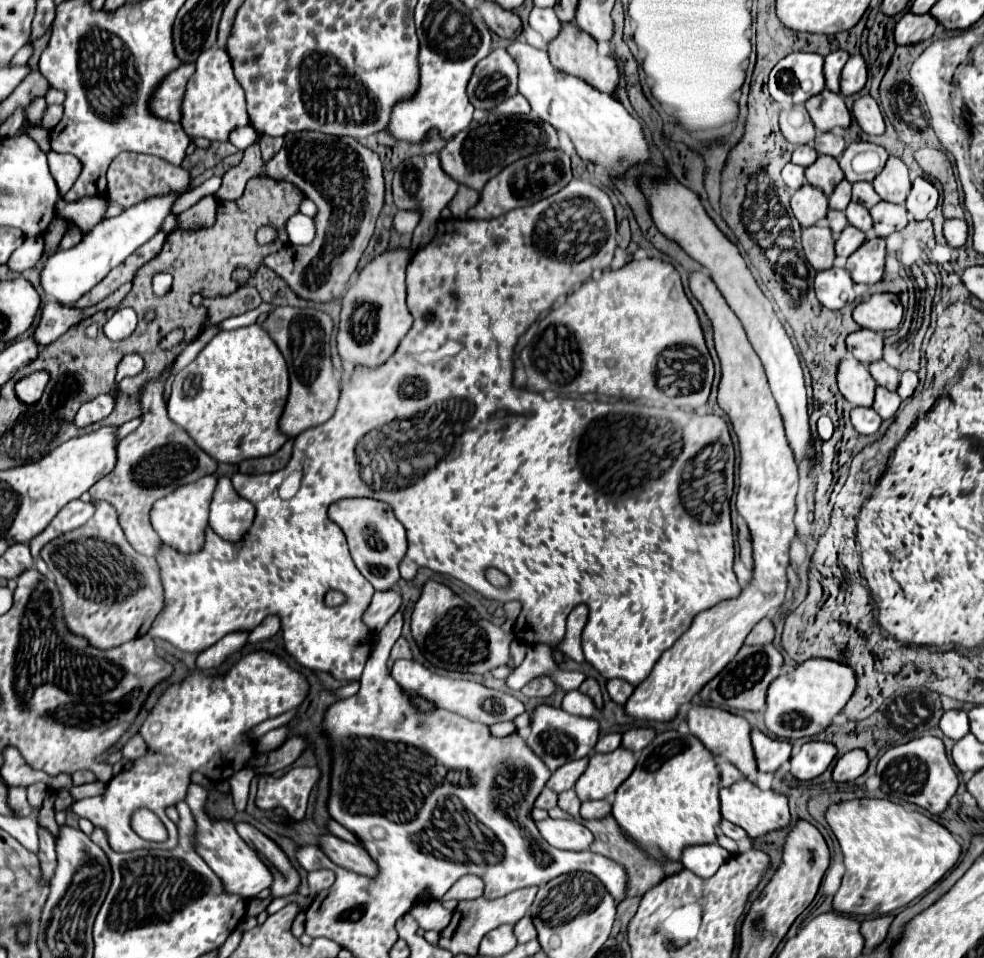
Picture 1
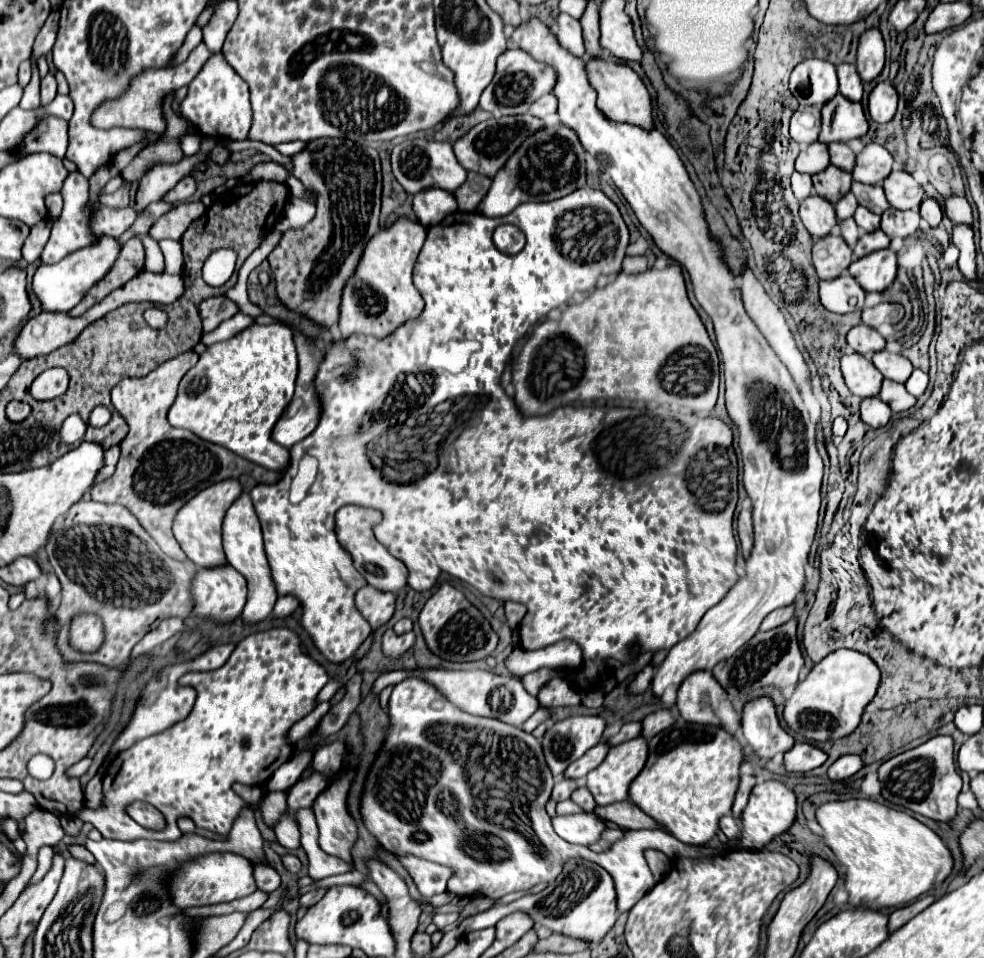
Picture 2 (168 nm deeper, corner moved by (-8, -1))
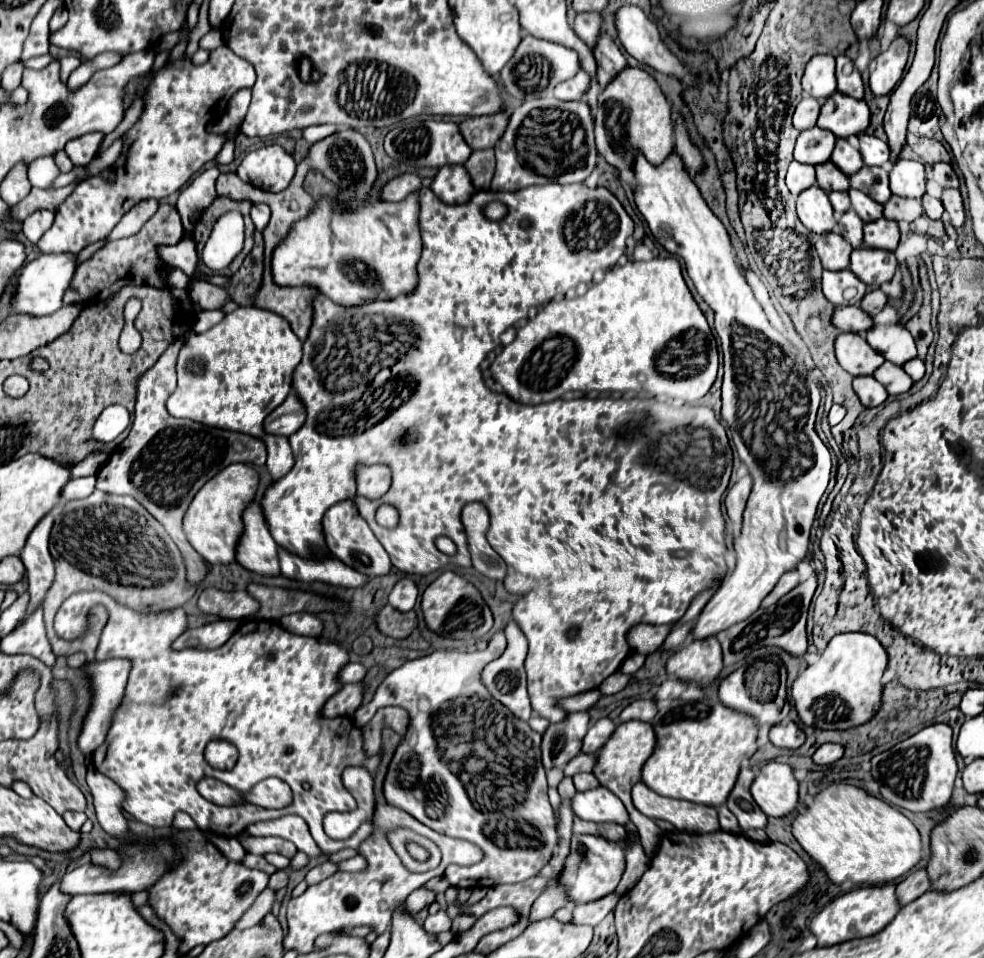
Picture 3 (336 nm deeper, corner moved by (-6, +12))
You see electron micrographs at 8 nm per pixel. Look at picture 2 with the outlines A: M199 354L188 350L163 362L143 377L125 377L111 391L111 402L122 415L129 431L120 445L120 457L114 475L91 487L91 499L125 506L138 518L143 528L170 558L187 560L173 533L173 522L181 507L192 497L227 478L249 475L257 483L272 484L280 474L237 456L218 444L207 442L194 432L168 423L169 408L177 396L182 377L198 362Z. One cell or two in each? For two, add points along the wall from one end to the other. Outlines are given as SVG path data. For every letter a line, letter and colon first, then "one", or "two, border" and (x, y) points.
A: one

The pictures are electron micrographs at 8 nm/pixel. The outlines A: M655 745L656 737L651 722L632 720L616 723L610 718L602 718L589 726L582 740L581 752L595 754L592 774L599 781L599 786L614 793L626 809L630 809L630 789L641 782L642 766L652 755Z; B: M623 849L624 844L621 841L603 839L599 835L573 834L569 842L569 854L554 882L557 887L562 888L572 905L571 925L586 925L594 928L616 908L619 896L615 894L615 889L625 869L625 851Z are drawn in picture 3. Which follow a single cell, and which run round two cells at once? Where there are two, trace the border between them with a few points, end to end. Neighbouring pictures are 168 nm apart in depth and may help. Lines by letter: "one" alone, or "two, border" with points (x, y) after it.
A: two, border (617, 723), (615, 729), (597, 751), (597, 754)
B: two, border (614, 892), (590, 903), (580, 903), (572, 906)

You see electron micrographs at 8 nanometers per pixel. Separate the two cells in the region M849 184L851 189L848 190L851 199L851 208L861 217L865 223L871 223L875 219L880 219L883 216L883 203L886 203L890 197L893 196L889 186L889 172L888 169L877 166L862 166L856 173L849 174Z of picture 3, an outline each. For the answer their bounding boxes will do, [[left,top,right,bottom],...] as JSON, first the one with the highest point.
[[849,166,893,204],[848,190,883,223]]

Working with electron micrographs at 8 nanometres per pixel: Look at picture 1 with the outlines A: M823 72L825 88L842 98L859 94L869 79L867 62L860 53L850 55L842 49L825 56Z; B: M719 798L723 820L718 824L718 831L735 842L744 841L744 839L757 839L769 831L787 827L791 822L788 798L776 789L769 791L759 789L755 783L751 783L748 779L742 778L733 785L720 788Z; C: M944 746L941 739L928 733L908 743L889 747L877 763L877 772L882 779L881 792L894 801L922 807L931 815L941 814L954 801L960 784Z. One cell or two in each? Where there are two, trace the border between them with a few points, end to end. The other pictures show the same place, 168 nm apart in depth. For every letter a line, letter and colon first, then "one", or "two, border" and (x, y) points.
A: two, border (850, 55), (839, 74), (839, 92)
B: two, border (723, 820), (740, 826), (749, 838)
C: one

